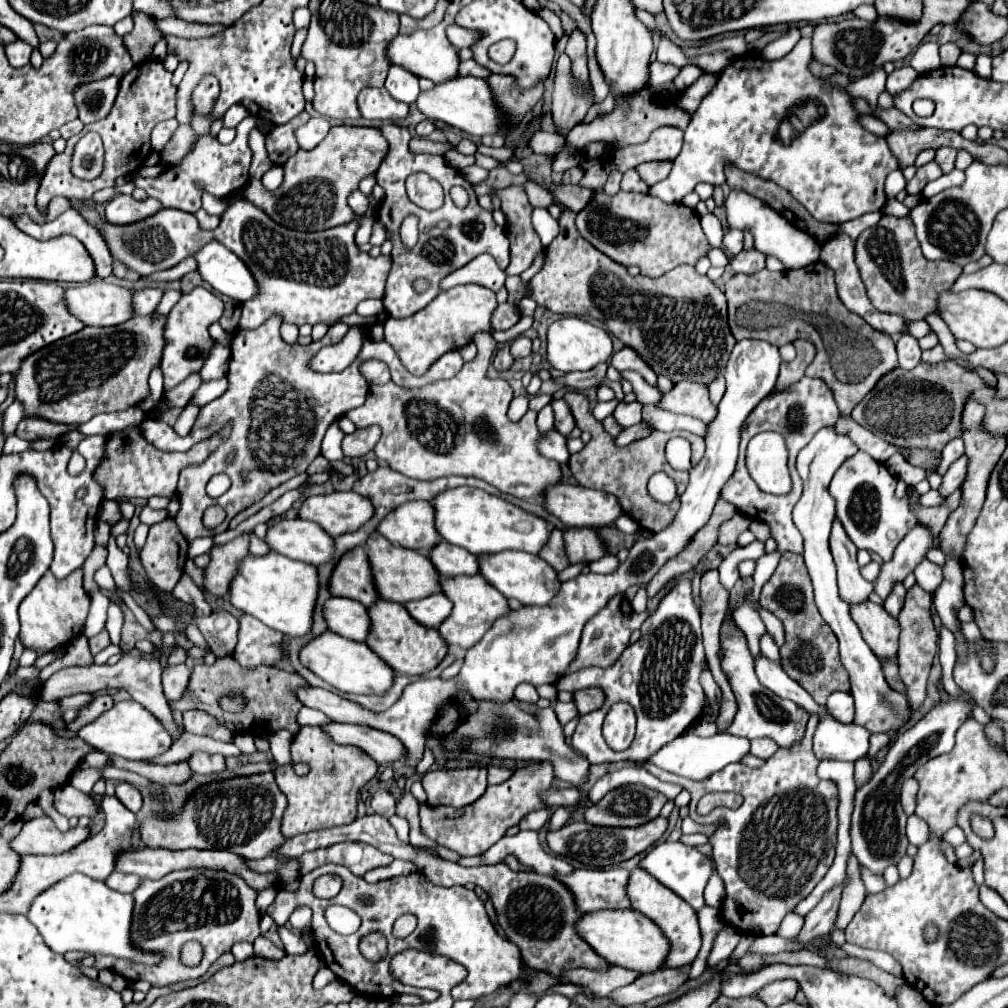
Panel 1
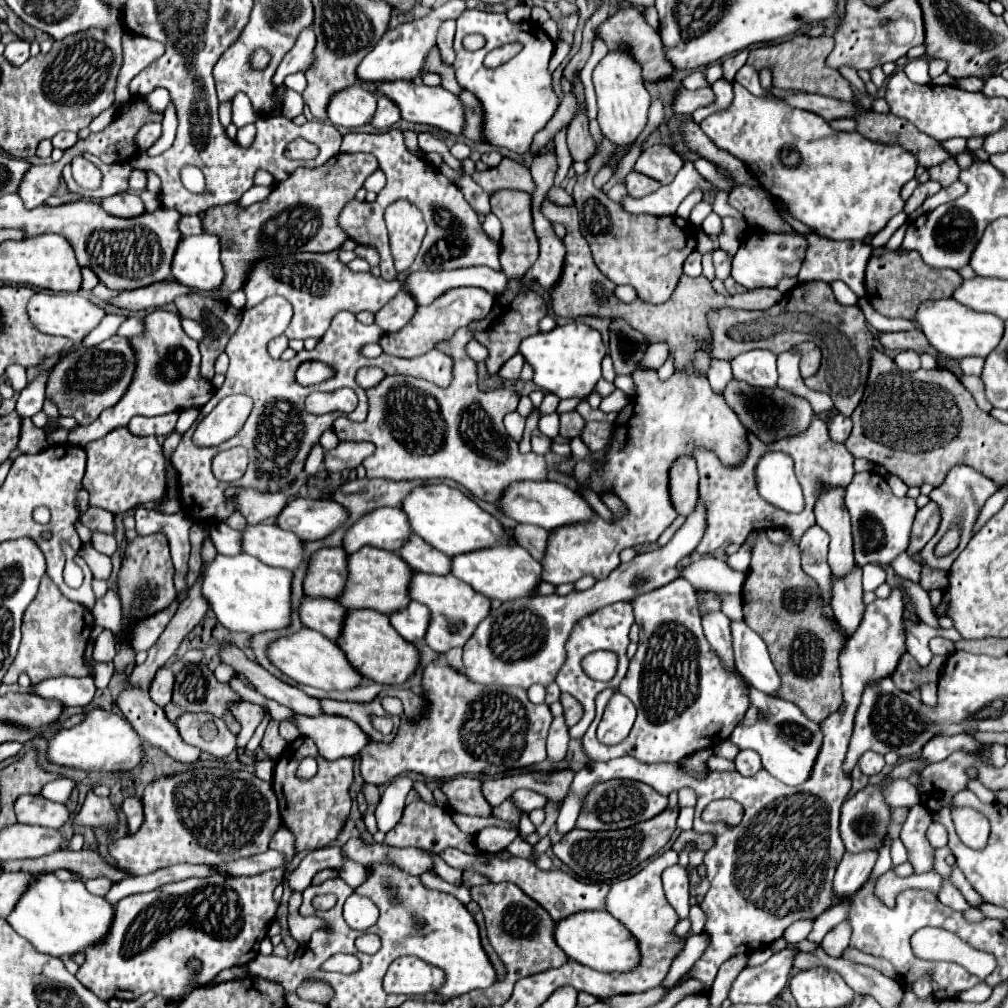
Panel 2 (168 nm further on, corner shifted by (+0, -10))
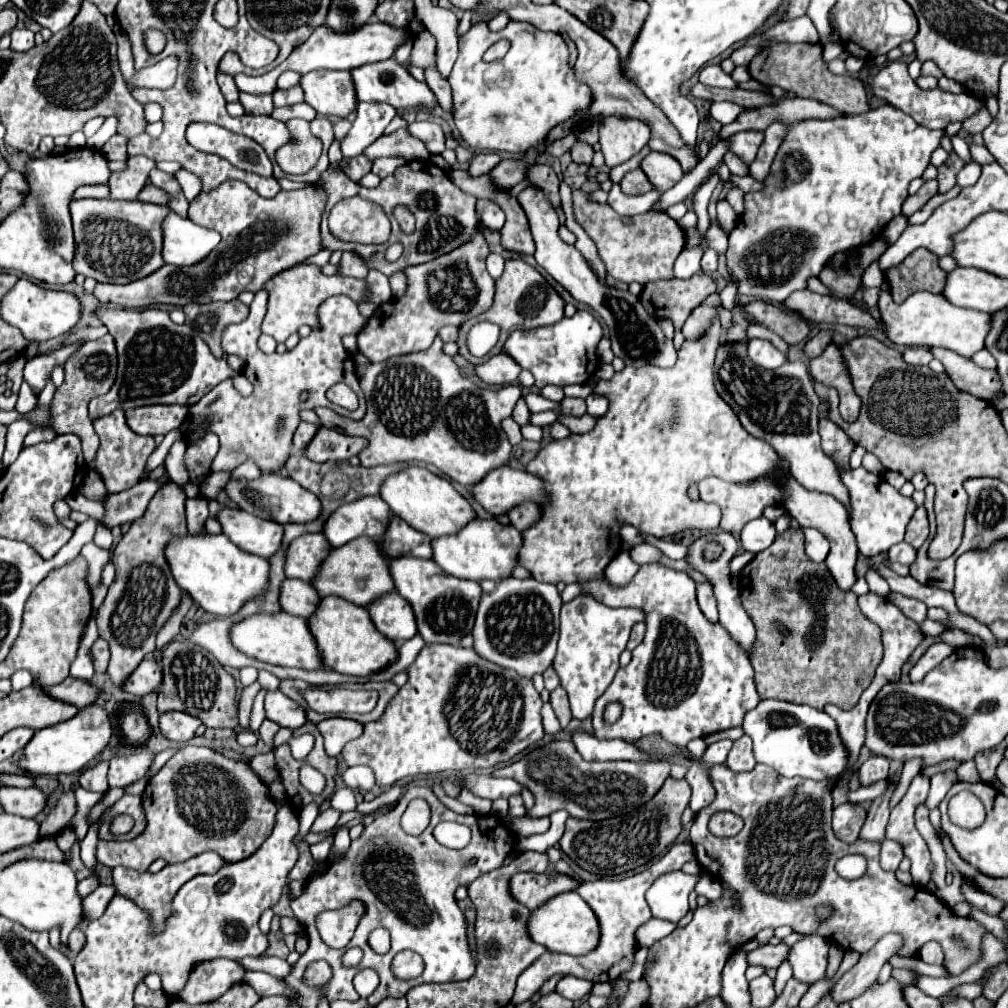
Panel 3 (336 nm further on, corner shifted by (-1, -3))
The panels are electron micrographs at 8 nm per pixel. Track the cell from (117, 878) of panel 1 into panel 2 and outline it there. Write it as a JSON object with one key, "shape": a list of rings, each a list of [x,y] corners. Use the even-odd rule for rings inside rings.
{"shape":[[[100,876],[100,878],[86,880],[84,884],[86,884],[86,890],[88,890],[90,894],[104,896],[104,894],[110,890],[110,886],[112,886],[112,880],[110,880],[110,878],[106,878],[106,876]]]}

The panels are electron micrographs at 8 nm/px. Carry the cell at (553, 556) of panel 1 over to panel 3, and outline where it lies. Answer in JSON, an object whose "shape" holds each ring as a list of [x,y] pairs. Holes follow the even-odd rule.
{"shape":[[[523,503],[517,509],[509,511],[511,525],[515,529],[519,529],[521,533],[527,531],[531,527],[531,523],[537,523],[537,517],[539,517],[539,507],[535,503]]]}

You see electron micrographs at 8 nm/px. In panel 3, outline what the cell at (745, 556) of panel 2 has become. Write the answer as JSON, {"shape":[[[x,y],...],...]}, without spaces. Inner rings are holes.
{"shape":[[[753,519],[741,531],[741,549],[747,553],[759,553],[773,543],[775,535],[775,525],[769,519]]]}

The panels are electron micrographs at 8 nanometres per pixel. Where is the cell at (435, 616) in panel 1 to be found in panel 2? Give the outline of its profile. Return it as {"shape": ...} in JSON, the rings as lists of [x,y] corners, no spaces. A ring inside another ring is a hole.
{"shape":[[[410,602],[406,608],[388,616],[392,628],[410,644],[418,644],[428,628],[428,610],[418,602]]]}

